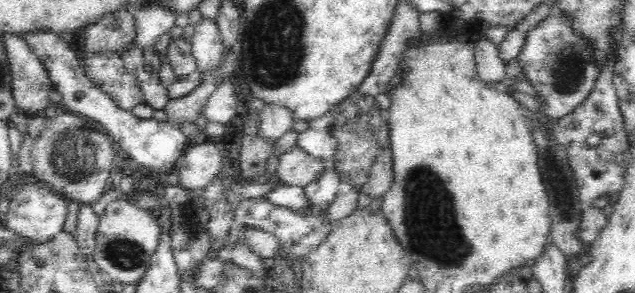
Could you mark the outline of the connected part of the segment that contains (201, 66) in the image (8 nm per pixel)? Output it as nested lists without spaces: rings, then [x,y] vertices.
[[[211,18],[199,20],[194,26],[191,39],[191,51],[197,59],[197,70],[201,72],[218,67],[224,46],[216,21]]]

